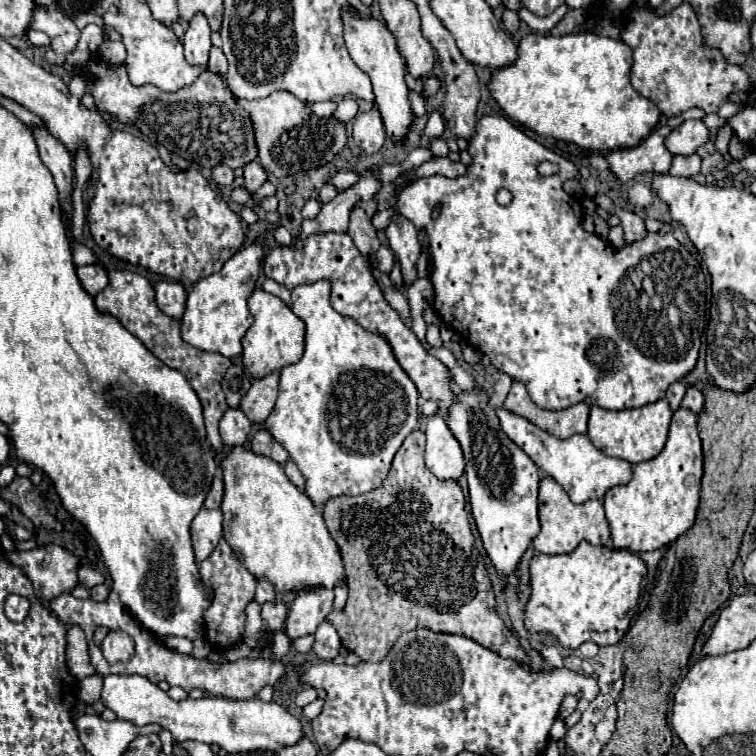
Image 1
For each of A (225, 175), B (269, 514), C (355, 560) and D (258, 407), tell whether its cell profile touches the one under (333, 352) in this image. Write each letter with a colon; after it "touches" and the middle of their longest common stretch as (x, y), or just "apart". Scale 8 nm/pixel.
A: apart
B: touches (311, 500)
C: touches (383, 480)
D: touches (276, 397)

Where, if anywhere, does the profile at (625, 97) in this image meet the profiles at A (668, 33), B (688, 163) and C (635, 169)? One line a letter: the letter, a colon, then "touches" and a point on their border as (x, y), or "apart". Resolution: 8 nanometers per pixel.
A: touches (630, 81)
B: apart
C: touches (632, 146)

